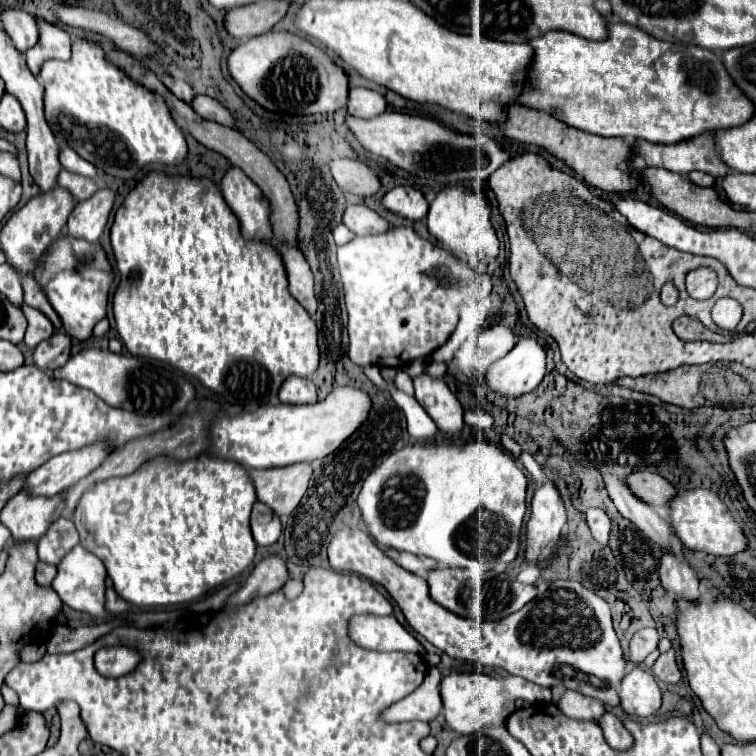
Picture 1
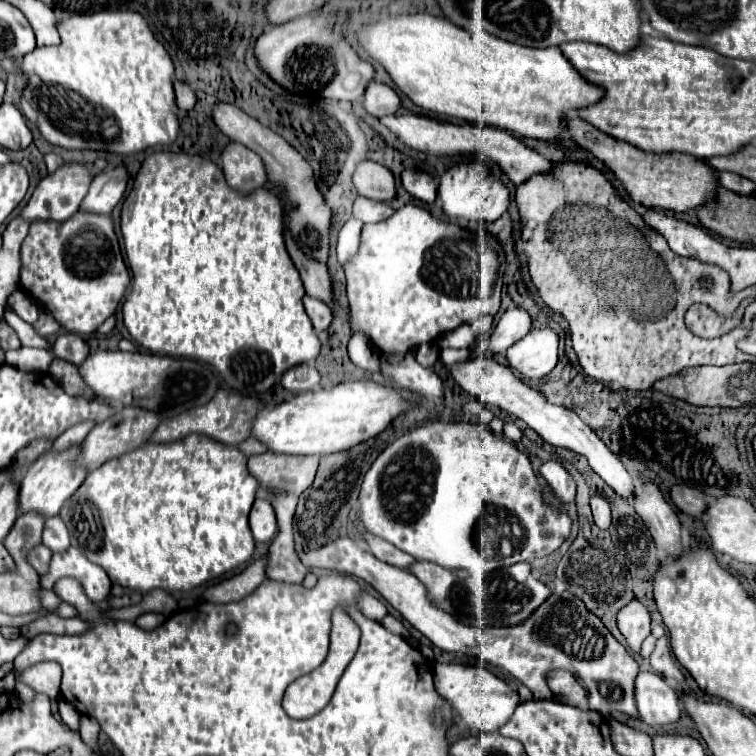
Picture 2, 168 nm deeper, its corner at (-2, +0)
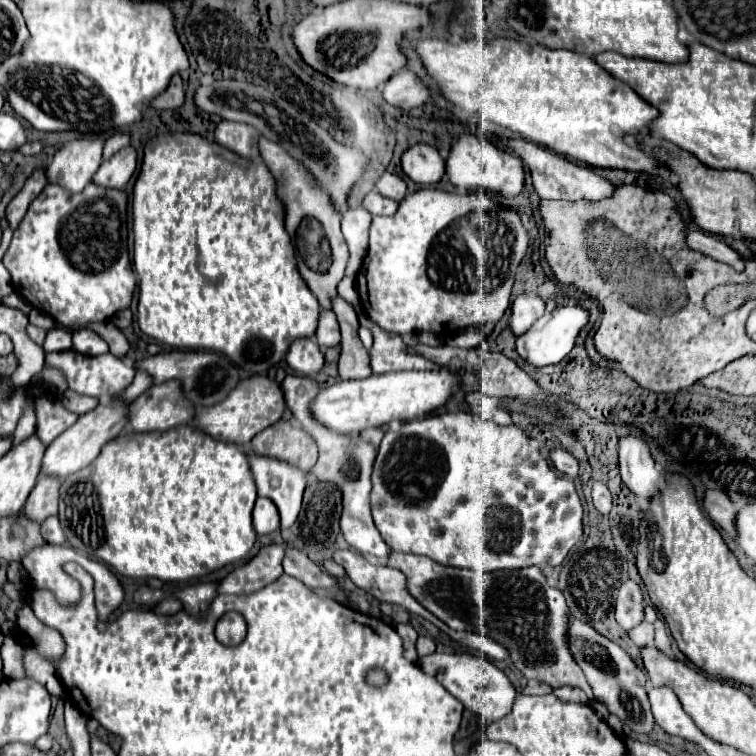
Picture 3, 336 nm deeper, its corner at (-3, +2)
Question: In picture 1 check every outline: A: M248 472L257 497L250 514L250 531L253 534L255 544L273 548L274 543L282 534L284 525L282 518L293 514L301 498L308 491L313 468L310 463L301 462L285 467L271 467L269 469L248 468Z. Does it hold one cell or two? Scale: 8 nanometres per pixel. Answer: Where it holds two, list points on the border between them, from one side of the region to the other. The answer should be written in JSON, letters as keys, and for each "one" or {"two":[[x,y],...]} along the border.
{"A":{"two":[[257,500],[263,502],[281,518]]}}

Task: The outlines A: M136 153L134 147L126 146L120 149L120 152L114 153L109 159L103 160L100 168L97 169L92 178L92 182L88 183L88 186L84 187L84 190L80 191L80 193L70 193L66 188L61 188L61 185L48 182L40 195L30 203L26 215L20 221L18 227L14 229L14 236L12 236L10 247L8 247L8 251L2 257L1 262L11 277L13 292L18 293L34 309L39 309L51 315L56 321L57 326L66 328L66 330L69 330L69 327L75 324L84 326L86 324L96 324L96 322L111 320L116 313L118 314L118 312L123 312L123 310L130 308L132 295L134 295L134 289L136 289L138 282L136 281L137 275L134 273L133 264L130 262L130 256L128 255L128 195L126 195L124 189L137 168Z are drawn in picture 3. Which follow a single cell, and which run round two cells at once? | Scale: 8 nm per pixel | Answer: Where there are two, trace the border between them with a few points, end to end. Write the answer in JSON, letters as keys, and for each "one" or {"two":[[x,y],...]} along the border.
{"A":{"two":[[92,183],[99,184],[102,187],[114,187],[123,190]]}}

